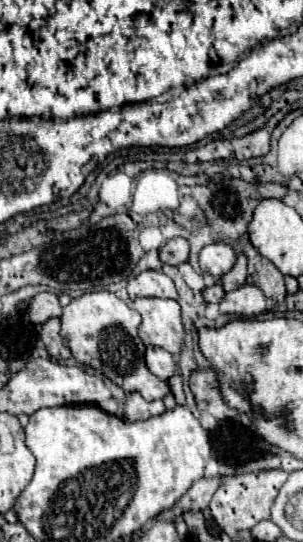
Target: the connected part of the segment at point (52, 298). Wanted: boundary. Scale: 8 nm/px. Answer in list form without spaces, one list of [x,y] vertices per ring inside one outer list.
[[[54,292],[36,294],[28,308],[28,316],[34,324],[44,324],[48,318],[54,318],[60,314],[62,314],[62,306],[58,302],[58,294]]]

